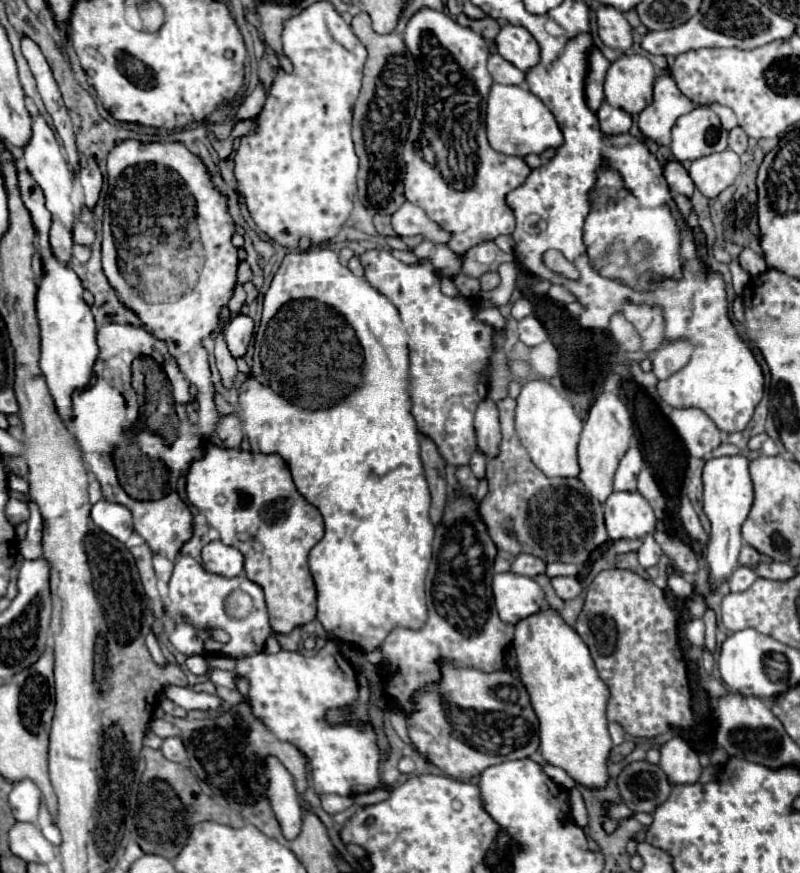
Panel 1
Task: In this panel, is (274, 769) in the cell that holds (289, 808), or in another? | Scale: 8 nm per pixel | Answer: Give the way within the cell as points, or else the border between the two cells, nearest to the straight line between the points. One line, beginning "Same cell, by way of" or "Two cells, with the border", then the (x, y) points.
Same cell, by way of (288, 789)

